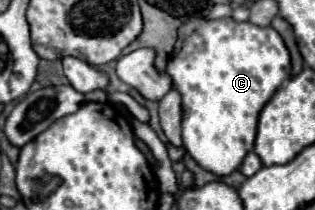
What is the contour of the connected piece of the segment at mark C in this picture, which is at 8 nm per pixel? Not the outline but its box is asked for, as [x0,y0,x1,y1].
[166,18,290,176]

